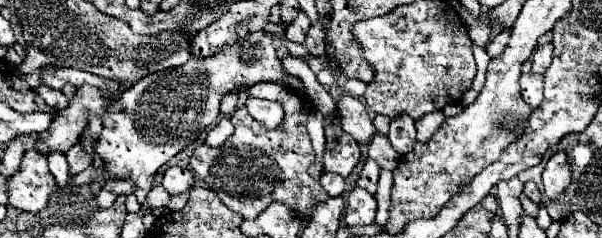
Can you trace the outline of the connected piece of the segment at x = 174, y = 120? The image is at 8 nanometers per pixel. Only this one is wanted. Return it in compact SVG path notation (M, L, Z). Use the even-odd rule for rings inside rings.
M244 27L238 31L238 41L232 47L224 47L214 57L190 59L186 65L152 73L118 97L106 111L102 121L104 131L98 137L96 153L104 159L104 165L114 177L134 179L140 191L150 191L156 171L168 163L178 151L198 139L198 135L218 121L220 99L236 89L252 87L260 81L280 81L292 89L304 91L300 77L284 71L282 61L276 55L270 35L256 47L256 59L252 63L240 61L240 47L246 39Z

